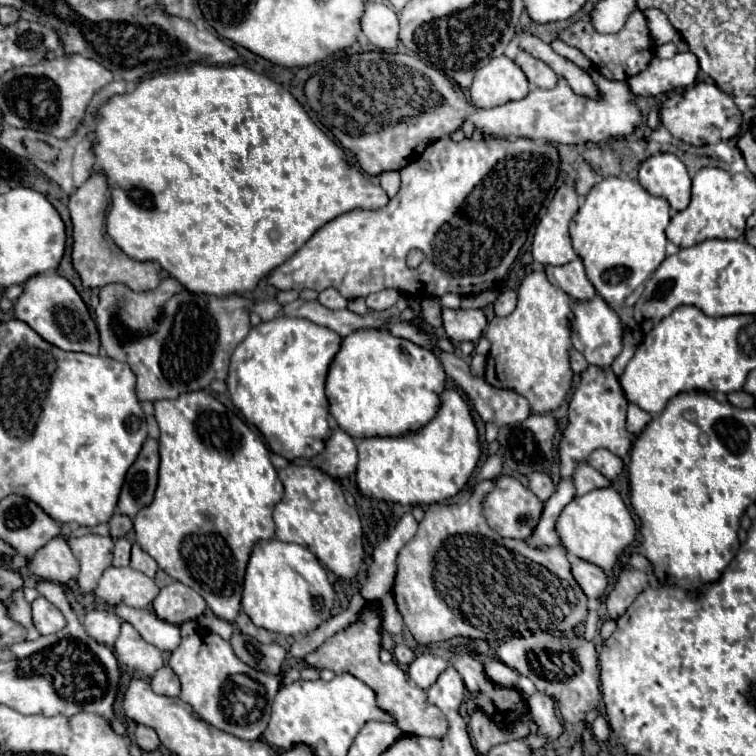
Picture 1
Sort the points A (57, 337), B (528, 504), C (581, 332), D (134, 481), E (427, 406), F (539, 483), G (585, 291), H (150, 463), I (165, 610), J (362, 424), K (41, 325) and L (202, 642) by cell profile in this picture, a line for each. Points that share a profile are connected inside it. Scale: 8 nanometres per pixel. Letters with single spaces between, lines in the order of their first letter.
A K
B
C
D H
E J
F
G
I
L

